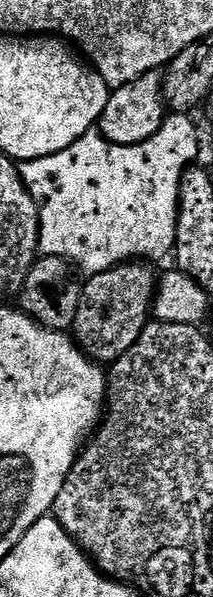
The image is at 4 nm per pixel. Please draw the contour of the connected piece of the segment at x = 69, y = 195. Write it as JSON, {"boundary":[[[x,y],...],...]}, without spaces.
{"boundary":[[[170,112],[166,116],[163,127],[159,127],[159,131],[155,131],[155,135],[151,135],[151,139],[138,145],[113,145],[100,132],[90,131],[83,134],[74,145],[63,151],[39,159],[20,162],[21,178],[35,199],[41,220],[41,234],[37,244],[40,256],[62,257],[63,260],[72,263],[76,268],[78,265],[85,275],[92,275],[114,269],[117,265],[128,263],[134,259],[153,259],[149,257],[161,257],[164,253],[172,254],[177,244],[177,206],[181,199],[181,177],[185,170],[196,162],[193,160],[197,157],[197,129],[193,126],[191,118],[192,116],[183,113]]]}

